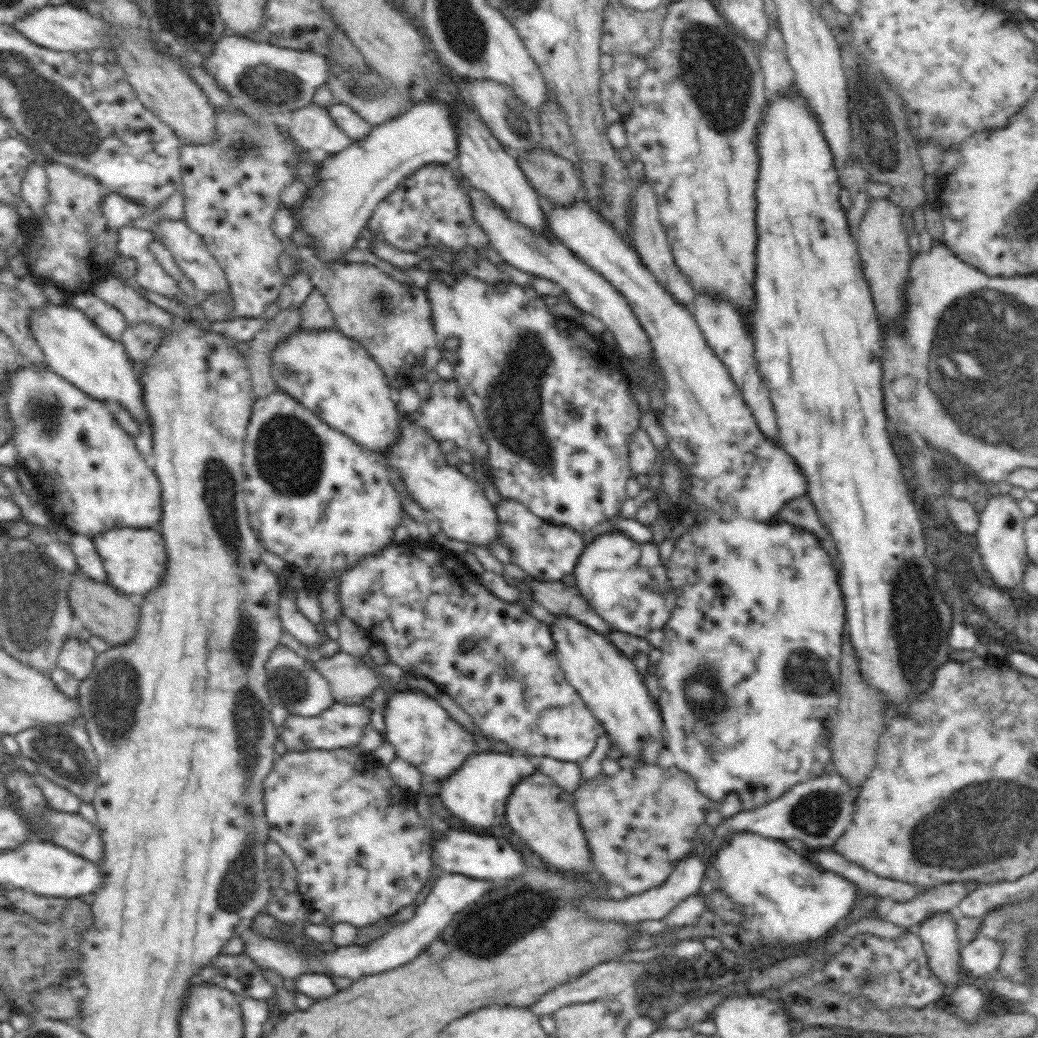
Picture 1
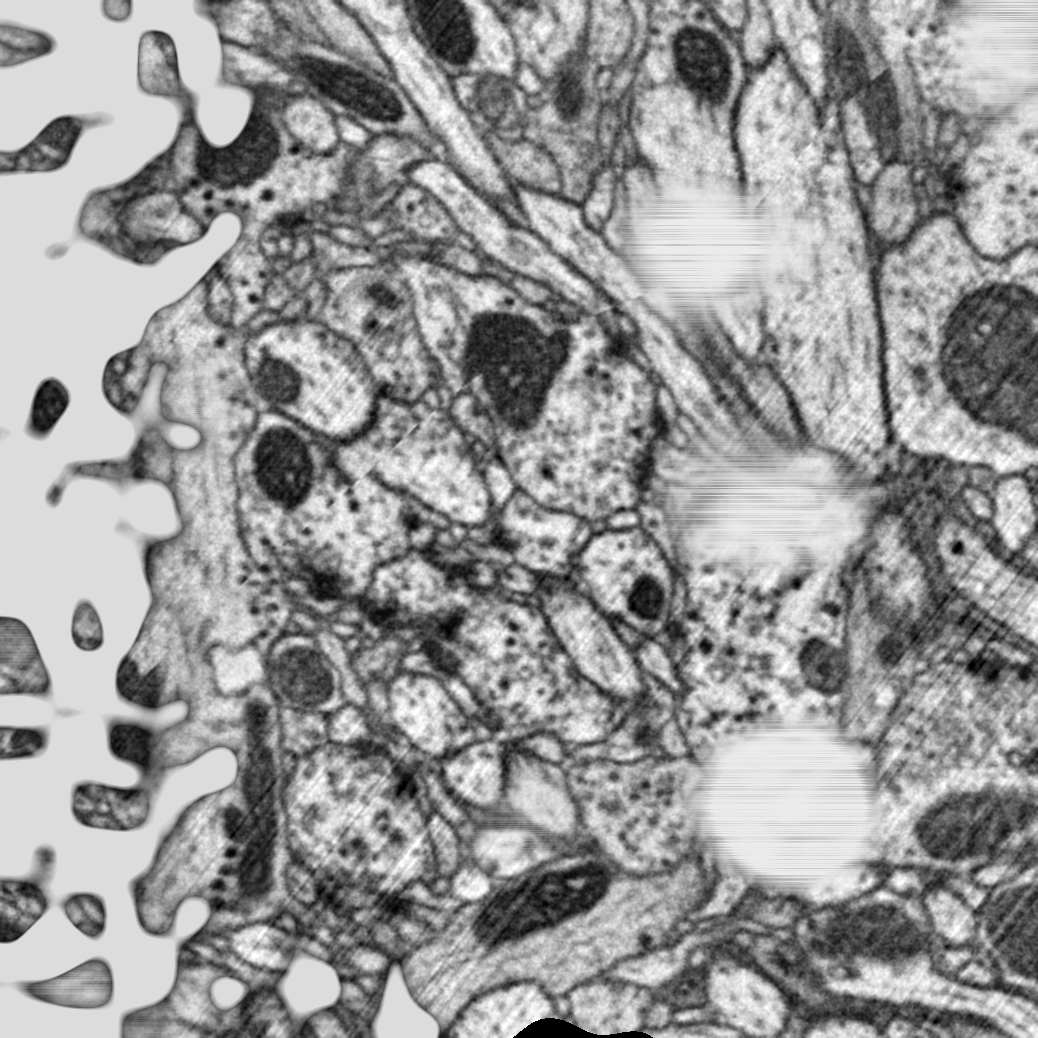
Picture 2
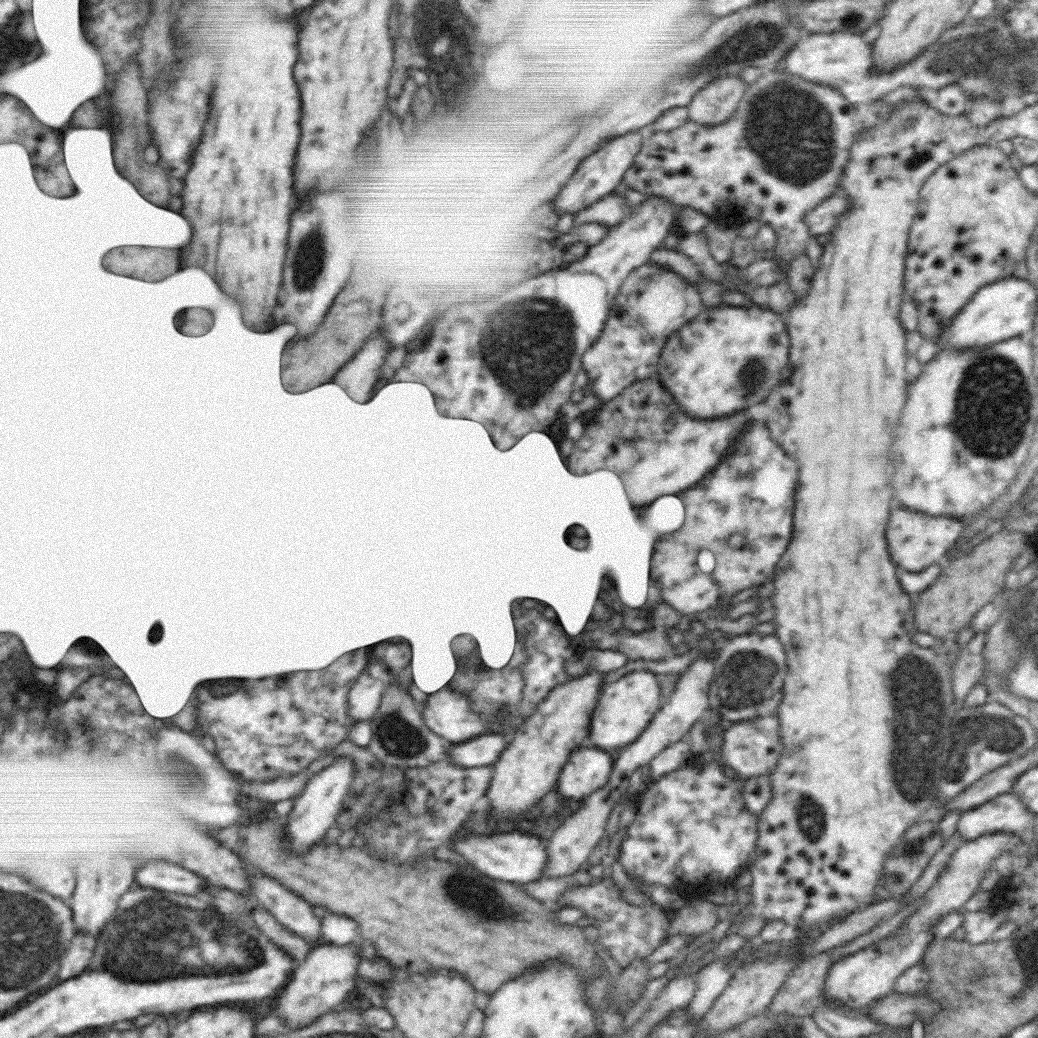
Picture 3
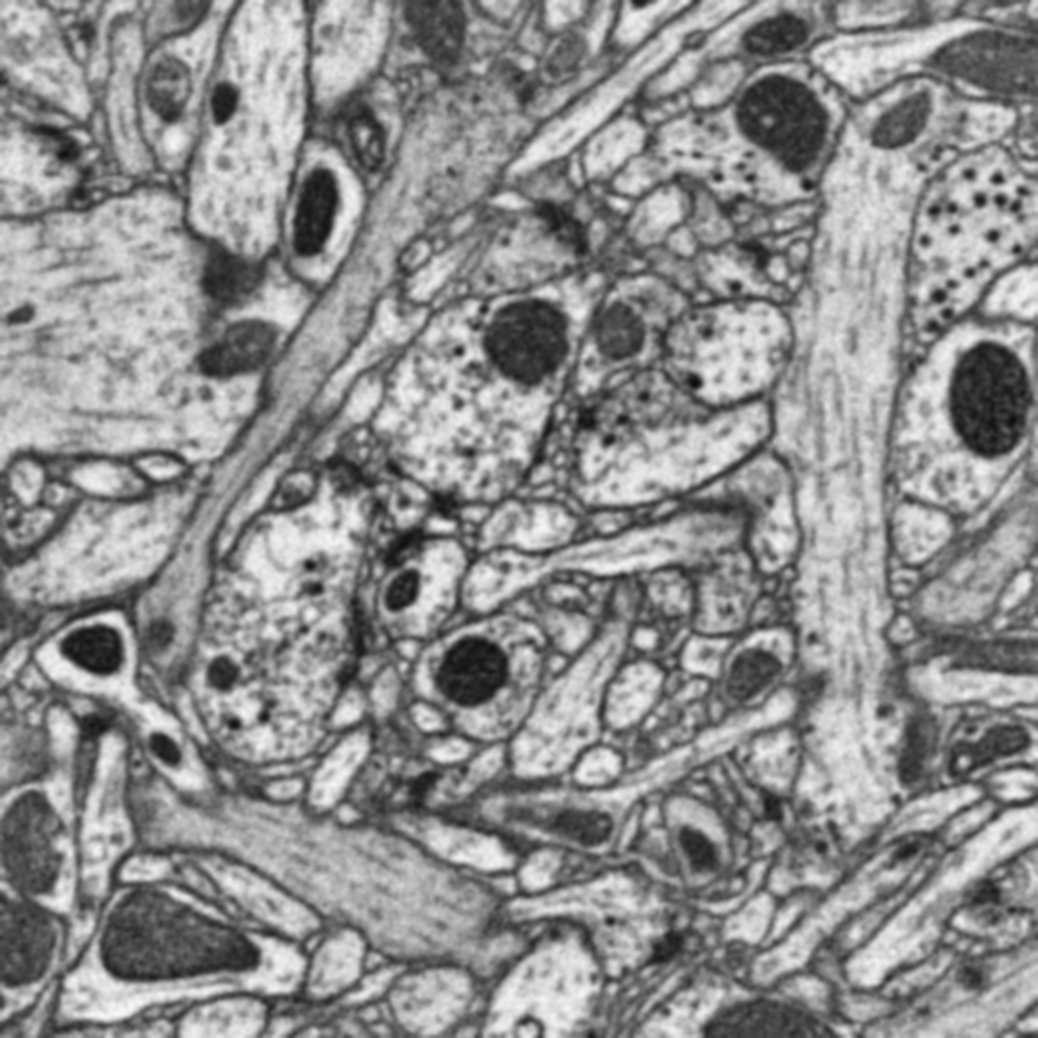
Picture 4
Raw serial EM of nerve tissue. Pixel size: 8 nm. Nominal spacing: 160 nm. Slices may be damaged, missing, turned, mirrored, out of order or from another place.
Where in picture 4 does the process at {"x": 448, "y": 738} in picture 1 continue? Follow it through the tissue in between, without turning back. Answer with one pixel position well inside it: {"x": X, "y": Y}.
{"x": 638, "y": 684}

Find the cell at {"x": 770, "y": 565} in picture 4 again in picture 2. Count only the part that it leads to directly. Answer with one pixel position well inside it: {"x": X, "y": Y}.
{"x": 327, "y": 519}

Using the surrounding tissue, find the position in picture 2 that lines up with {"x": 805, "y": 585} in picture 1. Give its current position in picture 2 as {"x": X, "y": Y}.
{"x": 814, "y": 578}

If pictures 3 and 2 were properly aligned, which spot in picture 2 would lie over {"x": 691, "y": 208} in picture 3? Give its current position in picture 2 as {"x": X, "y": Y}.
{"x": 337, "y": 215}

